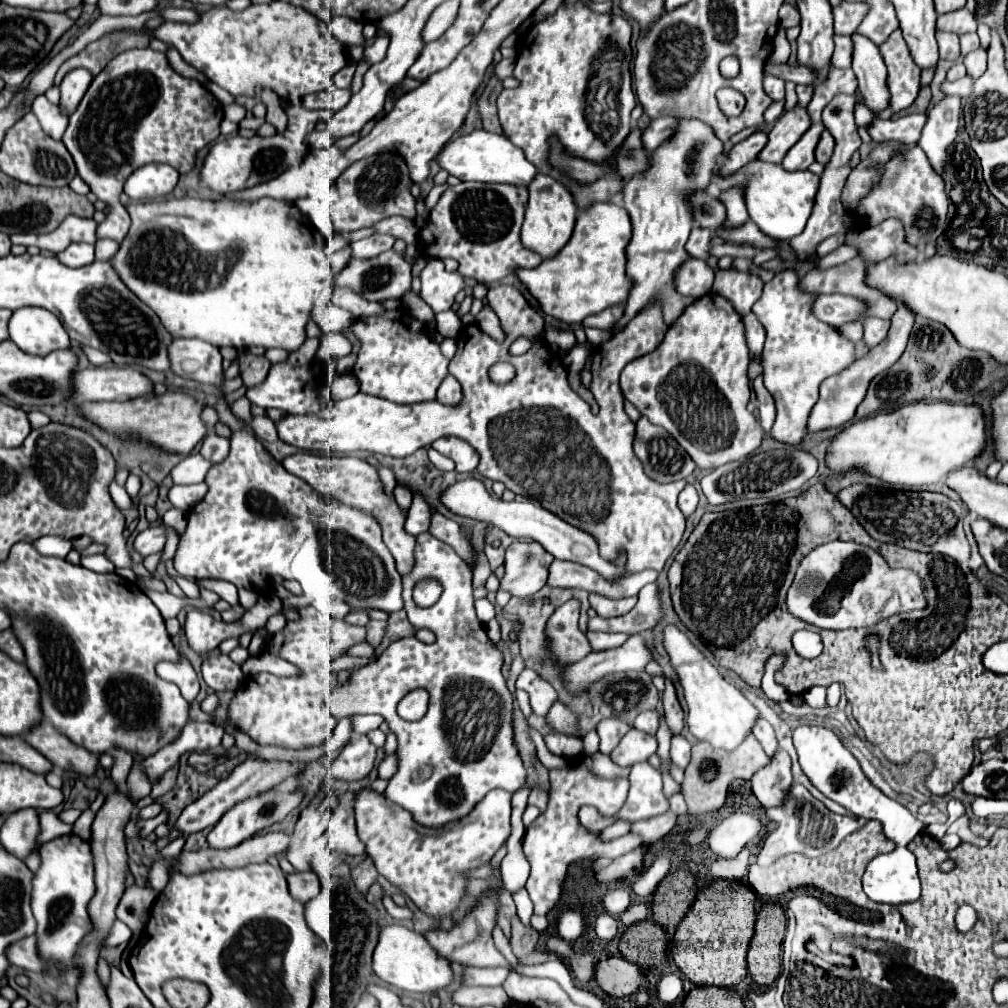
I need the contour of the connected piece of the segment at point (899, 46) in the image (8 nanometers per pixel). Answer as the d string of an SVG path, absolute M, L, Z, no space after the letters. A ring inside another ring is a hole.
M895 30L881 46L881 56L887 64L887 86L889 86L889 106L883 112L877 112L877 118L891 118L893 114L909 108L919 92L921 70L913 64L907 42L901 36L901 30Z

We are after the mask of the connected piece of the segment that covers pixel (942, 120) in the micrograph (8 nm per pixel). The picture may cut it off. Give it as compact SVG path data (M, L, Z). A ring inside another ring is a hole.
M959 96L943 98L929 110L921 138L917 142L917 146L927 154L931 168L939 176L945 174L947 148L957 138L959 116L961 116L961 98Z

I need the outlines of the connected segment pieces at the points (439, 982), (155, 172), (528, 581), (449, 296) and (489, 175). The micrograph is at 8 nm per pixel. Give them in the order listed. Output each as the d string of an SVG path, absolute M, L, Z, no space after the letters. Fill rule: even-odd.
M401 924L385 926L379 934L379 942L373 954L373 972L387 984L405 990L405 992L429 992L435 994L439 988L445 988L453 980L451 964L441 958L425 940L423 934L409 930Z
M145 164L125 182L125 194L131 200L153 200L169 194L179 180L179 172L169 164Z
M525 540L513 542L505 552L505 576L499 582L499 590L507 590L511 596L519 598L533 596L537 590L545 586L551 562L553 556L539 542L525 542Z
M431 260L421 272L421 298L435 313L449 310L458 291L465 289L464 277L459 272L449 274L441 260Z
M483 128L447 142L437 156L437 164L439 168L447 170L449 176L455 176L459 180L473 180L473 182L501 182L501 184L527 186L537 174L537 168L525 158L521 148L511 144L501 134L491 134Z

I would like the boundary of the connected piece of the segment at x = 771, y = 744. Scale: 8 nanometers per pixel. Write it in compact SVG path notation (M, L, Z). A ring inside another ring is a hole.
M759 720L757 726L753 728L753 736L761 742L763 750L767 752L767 756L775 754L775 750L777 750L777 738L775 738L775 732L773 732L773 728L771 728L769 722Z

